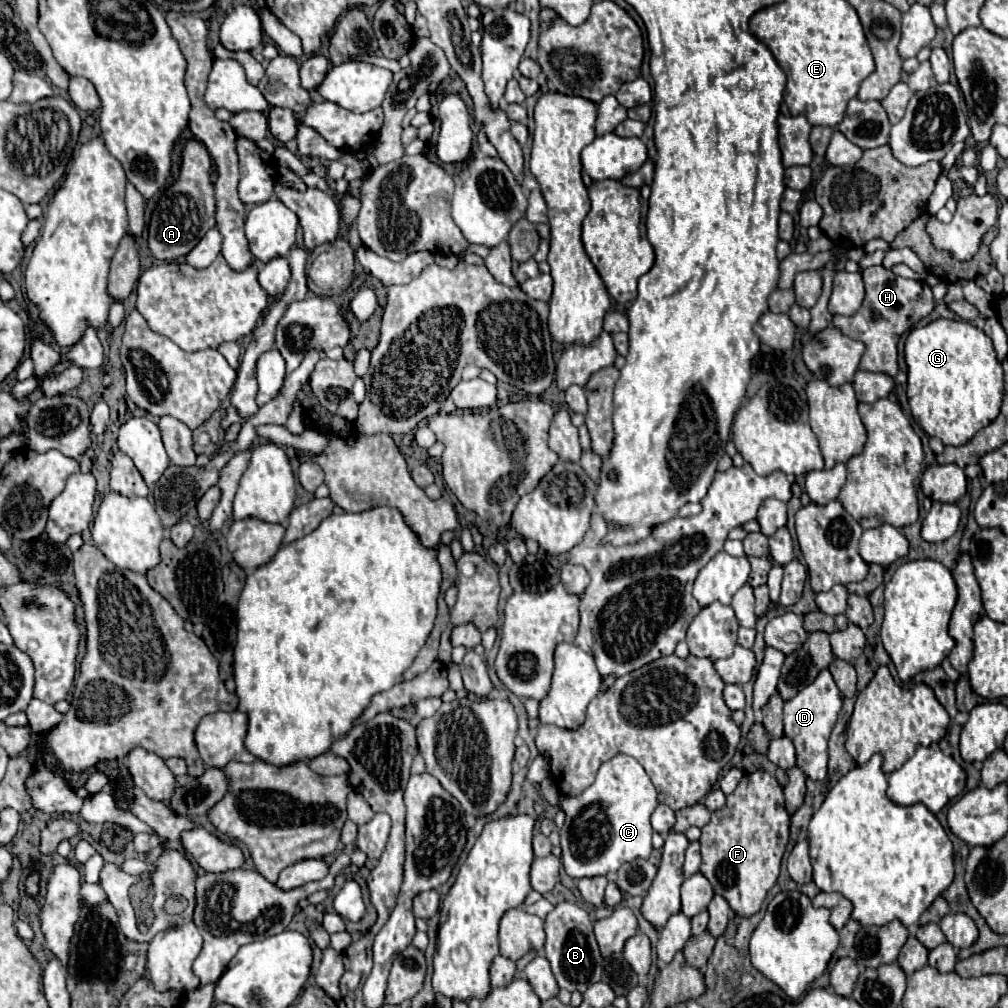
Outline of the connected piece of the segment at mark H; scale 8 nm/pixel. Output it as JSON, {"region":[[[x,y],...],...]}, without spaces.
{"region":[[[872,266],[862,270],[862,278],[866,284],[866,298],[860,310],[852,316],[834,316],[834,324],[842,330],[842,334],[858,338],[866,344],[866,352],[860,362],[862,370],[896,376],[898,372],[896,344],[906,330],[910,330],[918,320],[922,320],[934,310],[932,290],[926,282],[896,276],[884,266]]]}

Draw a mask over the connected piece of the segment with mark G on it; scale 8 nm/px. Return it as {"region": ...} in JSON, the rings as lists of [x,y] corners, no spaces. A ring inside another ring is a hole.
{"region":[[[938,318],[928,326],[912,328],[906,338],[906,364],[912,418],[928,436],[940,438],[946,446],[962,446],[998,416],[1002,366],[992,340],[972,322]]]}

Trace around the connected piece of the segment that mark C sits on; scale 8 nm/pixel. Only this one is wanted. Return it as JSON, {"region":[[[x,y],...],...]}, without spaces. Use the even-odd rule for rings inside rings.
{"region":[[[618,754],[612,760],[604,762],[598,770],[598,776],[592,786],[588,786],[578,796],[566,796],[560,794],[558,798],[560,808],[566,814],[566,824],[562,826],[562,864],[572,878],[584,878],[584,876],[600,876],[608,872],[616,872],[622,862],[632,862],[634,858],[648,858],[652,852],[652,826],[650,826],[650,814],[658,806],[658,792],[646,774],[646,770],[626,754]]]}

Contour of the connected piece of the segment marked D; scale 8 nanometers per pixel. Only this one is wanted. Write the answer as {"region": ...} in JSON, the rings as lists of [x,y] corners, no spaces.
{"region":[[[822,670],[812,684],[800,690],[792,700],[784,704],[784,734],[794,740],[796,746],[796,766],[804,770],[804,774],[812,780],[822,780],[826,776],[828,764],[828,738],[836,724],[838,712],[842,708],[842,694],[830,674],[830,670]]]}

